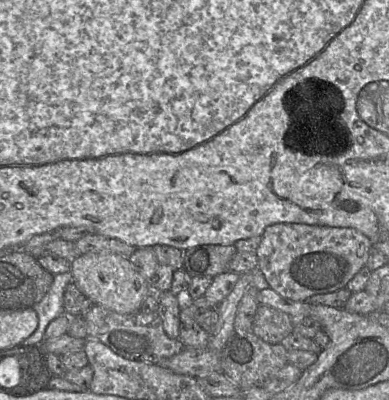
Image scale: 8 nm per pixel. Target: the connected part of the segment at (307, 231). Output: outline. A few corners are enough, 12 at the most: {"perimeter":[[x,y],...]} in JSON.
{"perimeter":[[277,223],[256,250],[293,301],[345,288],[372,243],[355,228]]}

